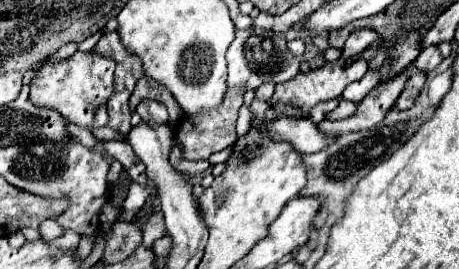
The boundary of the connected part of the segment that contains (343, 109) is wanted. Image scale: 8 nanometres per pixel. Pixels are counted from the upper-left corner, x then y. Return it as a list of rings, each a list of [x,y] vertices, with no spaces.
[[[340,99],[338,107],[336,107],[332,113],[328,113],[328,117],[330,117],[330,119],[344,119],[344,117],[352,115],[352,113],[354,113],[354,109],[356,109],[356,103],[346,101],[346,99]]]

